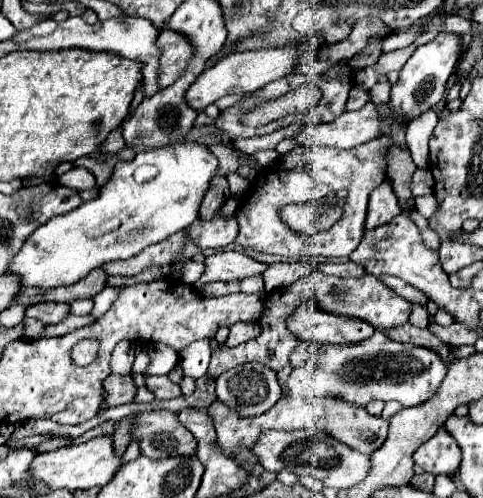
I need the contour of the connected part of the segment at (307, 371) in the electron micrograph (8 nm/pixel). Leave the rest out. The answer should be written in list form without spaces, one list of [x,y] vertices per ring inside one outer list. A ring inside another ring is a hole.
[[[376,331],[370,339],[356,343],[356,345],[318,345],[320,357],[310,359],[304,367],[292,369],[286,385],[290,389],[290,397],[284,401],[280,399],[270,411],[258,417],[244,419],[224,407],[224,403],[216,401],[208,407],[210,415],[214,417],[214,427],[218,433],[218,441],[228,455],[234,457],[238,447],[250,449],[252,443],[266,431],[266,429],[308,429],[316,427],[324,419],[324,409],[320,399],[322,397],[340,397],[354,405],[366,405],[372,399],[382,401],[398,401],[402,407],[414,407],[430,399],[436,389],[440,387],[442,379],[446,377],[446,365],[442,363],[440,355],[426,347],[416,345],[400,345],[388,339],[384,333]]]

